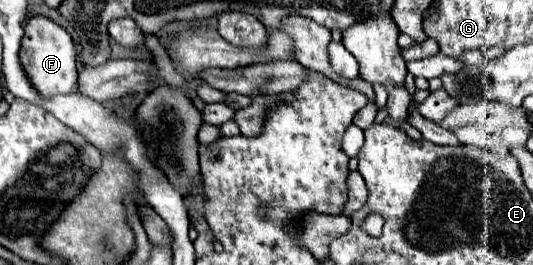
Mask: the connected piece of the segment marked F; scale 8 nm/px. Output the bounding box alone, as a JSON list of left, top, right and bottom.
[21,17,79,95]

